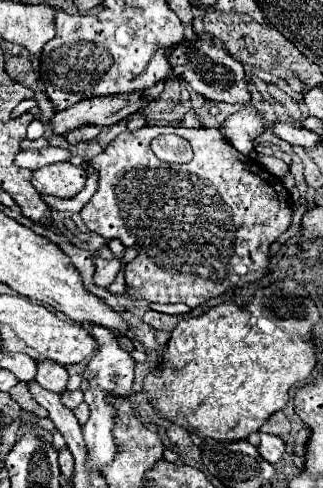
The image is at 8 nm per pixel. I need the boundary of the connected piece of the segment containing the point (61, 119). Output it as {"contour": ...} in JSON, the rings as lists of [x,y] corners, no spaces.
{"contour":[[[163,82],[157,86],[133,92],[133,94],[113,94],[105,98],[87,98],[85,102],[77,102],[65,110],[59,110],[51,118],[53,134],[65,136],[67,132],[81,128],[85,124],[91,126],[113,126],[127,118],[129,114],[145,108],[151,100],[155,100],[163,92]]]}

